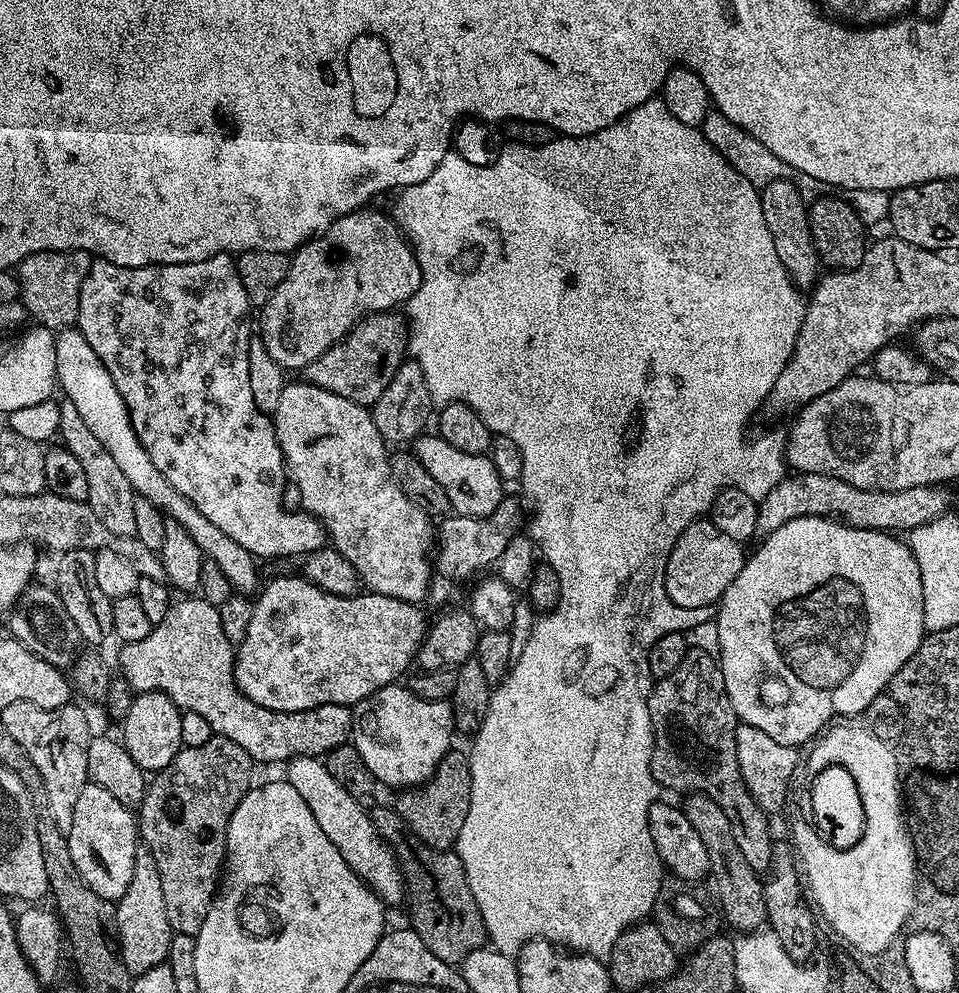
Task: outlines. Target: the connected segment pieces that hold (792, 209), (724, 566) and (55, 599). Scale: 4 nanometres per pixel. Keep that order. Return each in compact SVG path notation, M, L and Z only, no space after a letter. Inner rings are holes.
M785 178L778 182L770 182L760 189L762 202L762 218L766 218L766 230L770 230L770 238L774 238L774 250L778 253L778 262L788 272L792 283L801 290L808 290L818 279L818 257L816 247L810 234L808 208L805 199L800 195L795 183Z
M711 519L695 520L685 530L672 548L670 558L664 571L664 589L670 598L682 610L704 608L707 604L715 605L724 595L726 586L738 578L738 570L742 570L746 559L741 541L730 538L730 534L722 534Z
M37 582L33 583L17 598L6 618L11 639L26 646L26 650L38 654L38 658L50 662L50 666L61 670L71 669L82 641L74 622L70 622L70 614L66 614L66 606L62 606L62 598L55 587L43 588Z

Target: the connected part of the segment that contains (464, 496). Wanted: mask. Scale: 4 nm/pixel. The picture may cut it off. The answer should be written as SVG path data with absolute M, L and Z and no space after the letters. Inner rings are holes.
M439 434L428 435L421 435L415 441L414 455L446 490L451 511L458 516L490 515L506 495L505 481L500 479L498 470L494 470L491 459L487 455L465 454L463 450L450 446L450 442L446 442Z

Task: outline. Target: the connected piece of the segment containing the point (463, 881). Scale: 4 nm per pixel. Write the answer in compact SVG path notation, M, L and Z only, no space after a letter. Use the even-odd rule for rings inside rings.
M377 806L371 809L370 815L372 825L396 855L396 865L404 876L406 908L412 911L412 931L426 942L430 954L442 958L447 964L463 965L465 958L474 950L485 947L488 940L478 902L474 902L474 894L470 894L464 859L454 850L432 848L422 843L408 829L408 823L396 813L395 807Z

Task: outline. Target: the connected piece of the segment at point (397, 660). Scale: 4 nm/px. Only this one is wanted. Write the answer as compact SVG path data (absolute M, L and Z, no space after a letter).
M296 574L296 576L280 576L277 580L272 580L268 585L266 584L259 589L252 605L252 617L250 618L250 627L246 630L246 638L242 638L242 642L235 649L236 665L234 666L234 678L236 679L238 690L242 690L242 694L246 698L258 702L258 706L266 706L266 710L271 712L301 712L302 710L310 710L318 706L326 706L327 704L355 706L359 700L366 699L370 694L385 688L386 685L397 683L401 679L399 676L408 667L413 667L416 651L420 649L420 644L430 627L429 617L424 617L424 612L420 609L421 605L411 600L390 598L377 592L354 596L335 596L329 592L323 592L321 588L314 586L300 574Z

